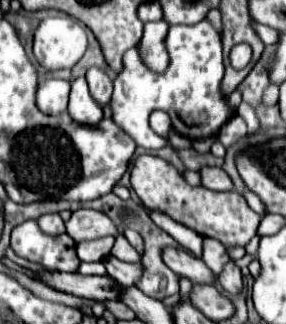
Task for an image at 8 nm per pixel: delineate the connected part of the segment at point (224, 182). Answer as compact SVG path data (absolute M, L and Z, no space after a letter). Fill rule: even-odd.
M202 167L200 181L202 181L202 187L212 189L212 191L230 191L232 189L230 177L220 167Z

